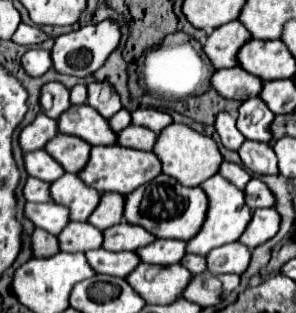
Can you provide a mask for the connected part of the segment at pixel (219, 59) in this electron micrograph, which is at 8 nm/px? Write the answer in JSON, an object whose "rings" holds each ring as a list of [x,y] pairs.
{"rings":[[[232,20],[208,36],[204,52],[216,68],[232,68],[238,66],[240,46],[244,46],[248,38],[252,38],[252,34],[238,20]]]}

